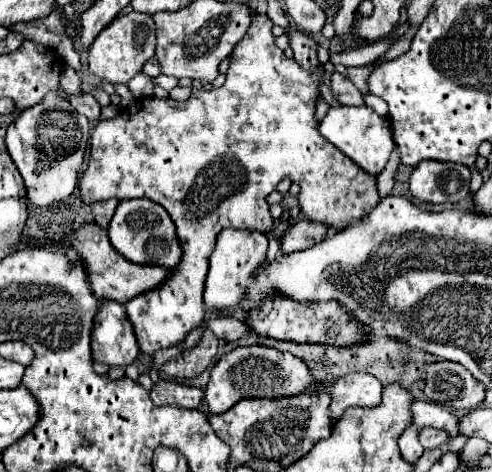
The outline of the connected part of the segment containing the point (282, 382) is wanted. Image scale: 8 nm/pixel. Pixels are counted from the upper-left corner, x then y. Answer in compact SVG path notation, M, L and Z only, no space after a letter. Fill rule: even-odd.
M239 346L225 354L213 368L205 390L209 414L223 414L243 398L283 398L301 394L307 388L317 386L309 368L289 352L281 352L267 346Z

